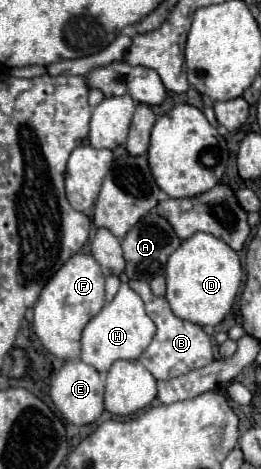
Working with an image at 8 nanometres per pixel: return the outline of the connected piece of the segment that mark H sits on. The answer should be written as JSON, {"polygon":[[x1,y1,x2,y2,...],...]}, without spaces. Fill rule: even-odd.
{"polygon":[[122,285,116,297,102,307,102,311,90,319,82,331,82,353,80,359,92,365,100,375,106,375,110,365,118,359,138,359,150,345,156,333,156,325,144,311,144,303,128,285]]}

